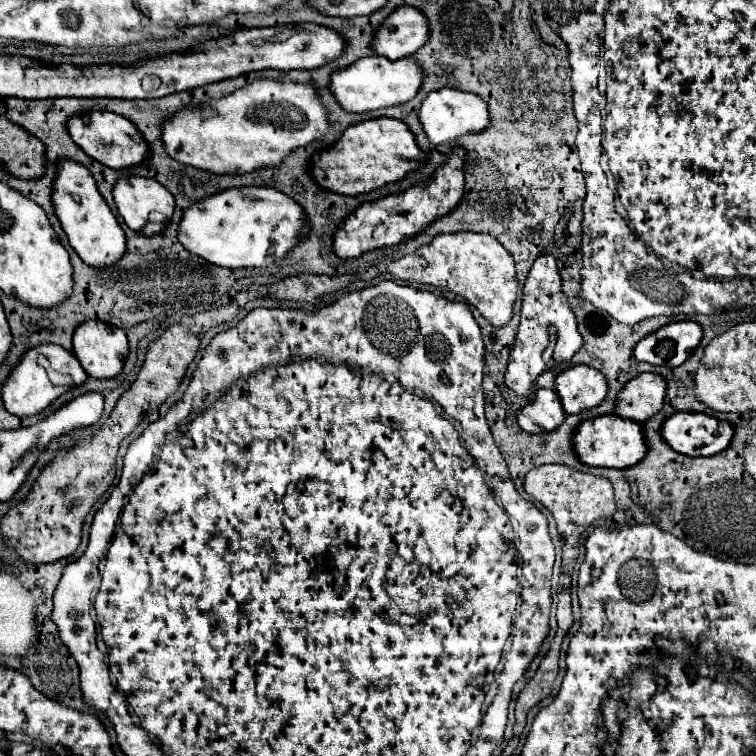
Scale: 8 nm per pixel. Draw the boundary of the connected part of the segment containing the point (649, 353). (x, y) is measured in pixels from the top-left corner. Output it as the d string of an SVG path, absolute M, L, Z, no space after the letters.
M671 322L639 340L633 356L639 362L677 368L691 356L701 338L703 330L697 322Z

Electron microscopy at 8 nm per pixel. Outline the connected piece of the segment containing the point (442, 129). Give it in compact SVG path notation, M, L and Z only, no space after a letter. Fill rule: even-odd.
M441 88L435 92L429 92L427 98L421 102L419 108L419 122L423 126L423 132L427 134L429 142L441 144L447 140L461 138L469 132L481 132L489 124L489 112L485 100L481 100L475 94L461 92L455 88Z

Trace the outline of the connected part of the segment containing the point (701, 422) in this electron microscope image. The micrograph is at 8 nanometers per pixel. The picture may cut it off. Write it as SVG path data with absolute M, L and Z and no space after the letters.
M677 412L663 420L661 438L669 448L685 456L713 456L725 446L733 436L733 426L721 422L707 414L697 412Z

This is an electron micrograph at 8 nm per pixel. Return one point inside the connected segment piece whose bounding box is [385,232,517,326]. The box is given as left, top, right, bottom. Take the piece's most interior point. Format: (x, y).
(476, 267)

